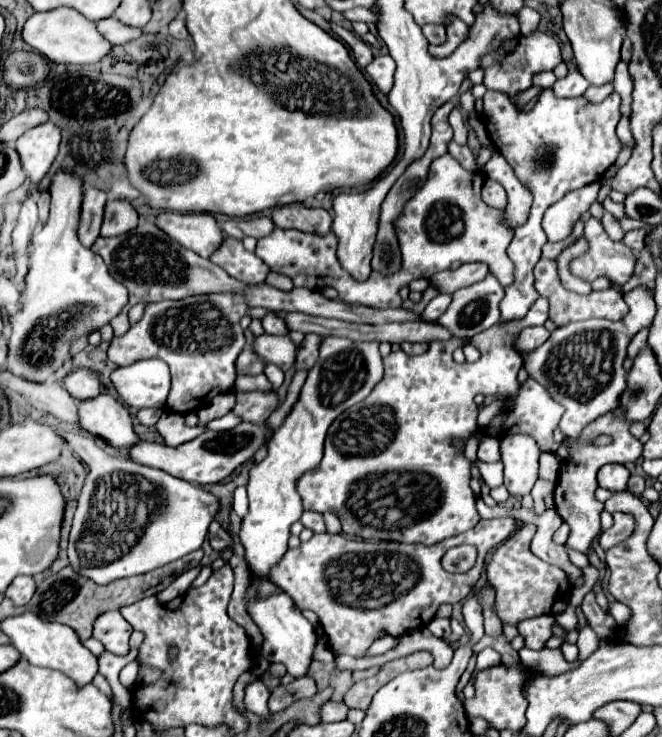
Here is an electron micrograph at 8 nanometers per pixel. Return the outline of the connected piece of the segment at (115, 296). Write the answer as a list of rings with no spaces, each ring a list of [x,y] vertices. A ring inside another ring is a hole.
[[[62,169],[54,175],[48,189],[52,195],[50,217],[46,225],[42,227],[42,231],[32,237],[32,263],[26,275],[26,287],[20,293],[20,301],[24,309],[12,315],[10,319],[12,333],[8,337],[8,349],[10,349],[8,369],[14,375],[20,375],[32,381],[50,381],[52,373],[62,365],[64,357],[70,351],[68,343],[72,343],[76,337],[80,337],[86,331],[96,331],[98,327],[106,325],[128,303],[126,287],[122,283],[116,283],[116,279],[112,279],[100,255],[82,247],[82,243],[78,241],[76,221],[78,221],[78,209],[80,209],[80,199],[82,199],[82,181],[76,179],[76,175]]]

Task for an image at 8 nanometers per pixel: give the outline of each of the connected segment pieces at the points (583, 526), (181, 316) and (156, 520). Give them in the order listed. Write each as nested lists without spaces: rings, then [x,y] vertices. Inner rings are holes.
[[[618,411],[614,413],[606,413],[604,417],[592,421],[582,433],[580,433],[580,441],[570,449],[570,459],[562,461],[560,465],[560,479],[556,483],[556,491],[554,491],[554,501],[556,501],[556,511],[558,515],[570,525],[570,537],[568,537],[568,545],[576,551],[586,553],[590,543],[598,537],[600,533],[600,511],[604,509],[604,505],[600,501],[594,499],[594,491],[596,491],[596,473],[602,465],[606,463],[634,463],[640,455],[642,455],[642,443],[638,439],[634,439],[628,431],[628,423],[620,417]],[[596,435],[610,435],[614,439],[614,443],[610,447],[588,447],[588,441]]]
[[[204,293],[192,295],[180,301],[148,303],[144,319],[130,327],[120,339],[112,339],[108,347],[108,359],[118,367],[132,365],[142,359],[160,359],[170,367],[172,389],[168,393],[166,407],[176,413],[190,413],[204,403],[210,403],[216,395],[234,393],[236,405],[232,409],[246,423],[264,423],[278,407],[276,393],[262,395],[236,391],[236,357],[244,349],[244,331],[240,319],[246,315],[248,303],[242,293]]]
[[[62,429],[58,431],[64,435],[68,447],[88,465],[88,477],[78,497],[78,507],[74,513],[68,543],[68,559],[76,571],[88,575],[88,579],[92,579],[94,583],[104,585],[122,577],[154,571],[170,561],[176,561],[200,549],[206,539],[208,525],[216,519],[220,511],[220,499],[216,495],[202,489],[200,485],[172,477],[160,469],[138,465],[122,455],[108,455],[88,437],[74,435]]]

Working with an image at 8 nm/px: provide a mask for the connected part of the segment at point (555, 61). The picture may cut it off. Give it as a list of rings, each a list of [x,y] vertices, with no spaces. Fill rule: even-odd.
[[[534,31],[530,35],[504,39],[498,49],[486,53],[480,59],[480,69],[484,71],[486,89],[502,91],[514,101],[520,93],[528,91],[532,87],[534,75],[538,75],[542,71],[554,71],[560,63],[562,63],[562,57],[560,57],[558,39],[554,35],[548,35],[548,33],[542,33],[542,31]]]

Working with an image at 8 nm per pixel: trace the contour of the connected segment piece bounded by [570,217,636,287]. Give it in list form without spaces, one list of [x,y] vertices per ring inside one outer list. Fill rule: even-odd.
[[[590,217],[586,221],[586,225],[584,225],[584,239],[588,241],[588,251],[584,255],[574,257],[570,261],[572,275],[584,279],[586,283],[592,283],[598,277],[606,277],[614,287],[624,285],[632,277],[634,267],[636,267],[636,253],[628,245],[624,245],[622,241],[612,241],[606,235],[606,231],[602,229],[602,223],[596,217]]]

